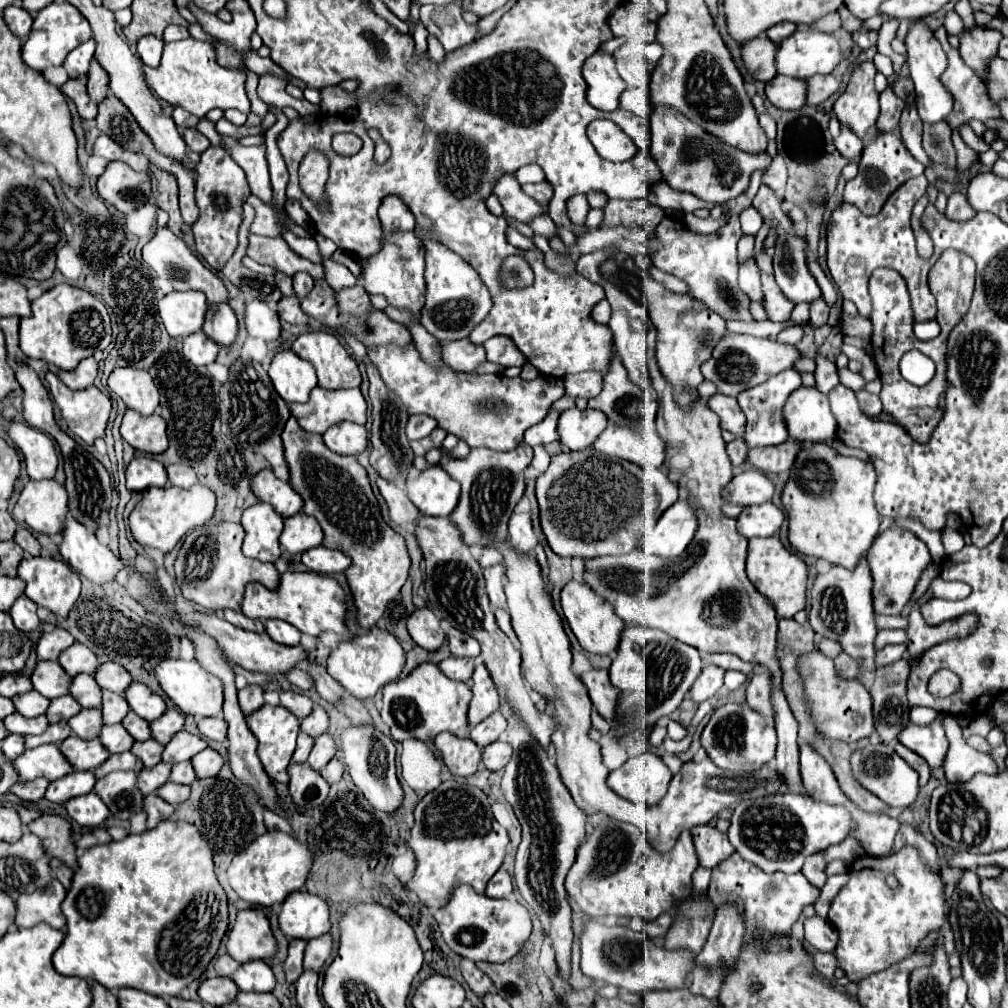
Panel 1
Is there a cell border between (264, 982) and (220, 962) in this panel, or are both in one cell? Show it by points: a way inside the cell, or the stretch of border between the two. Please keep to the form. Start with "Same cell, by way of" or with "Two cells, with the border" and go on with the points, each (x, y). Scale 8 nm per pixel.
Two cells, with the border (232, 977), (232, 974), (235, 974), (236, 970), (239, 970), (241, 965)

